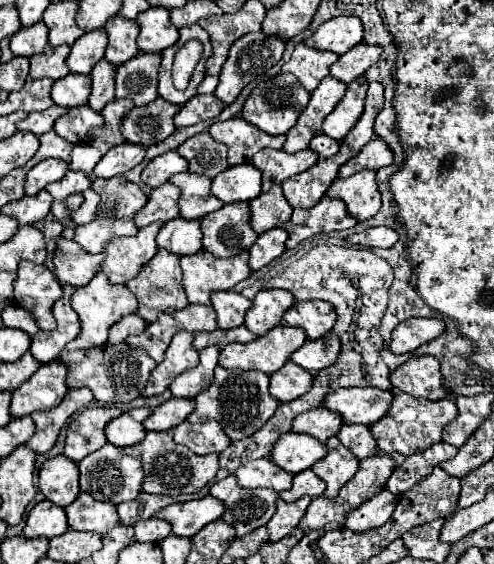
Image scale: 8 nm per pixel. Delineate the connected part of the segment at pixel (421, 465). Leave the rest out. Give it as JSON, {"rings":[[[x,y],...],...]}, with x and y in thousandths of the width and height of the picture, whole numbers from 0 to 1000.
{"rings":[[[889,784],[872,794],[864,794],[860,801],[836,805],[832,812],[824,812],[816,819],[816,826],[800,830],[800,837],[791,840],[791,848],[783,855],[783,865],[796,876],[816,876],[820,869],[836,865],[844,855],[864,848],[881,826],[889,826],[901,816],[921,812],[925,801],[929,801],[925,791],[909,791],[905,784]]]}

